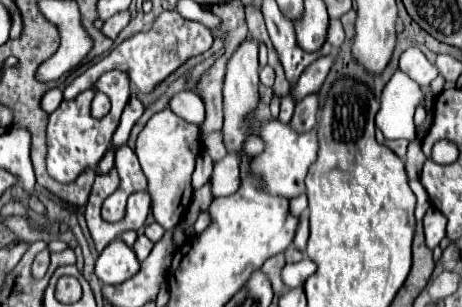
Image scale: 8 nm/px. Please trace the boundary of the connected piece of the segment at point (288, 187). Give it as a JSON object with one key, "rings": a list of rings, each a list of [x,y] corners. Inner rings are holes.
{"rings":[[[272,120],[264,124],[258,134],[266,142],[266,150],[254,158],[254,172],[264,176],[264,184],[270,194],[278,194],[288,200],[296,198],[298,194],[304,192],[304,178],[308,174],[310,164],[316,160],[316,152],[318,152],[316,128],[310,132],[296,132],[290,124]]]}

